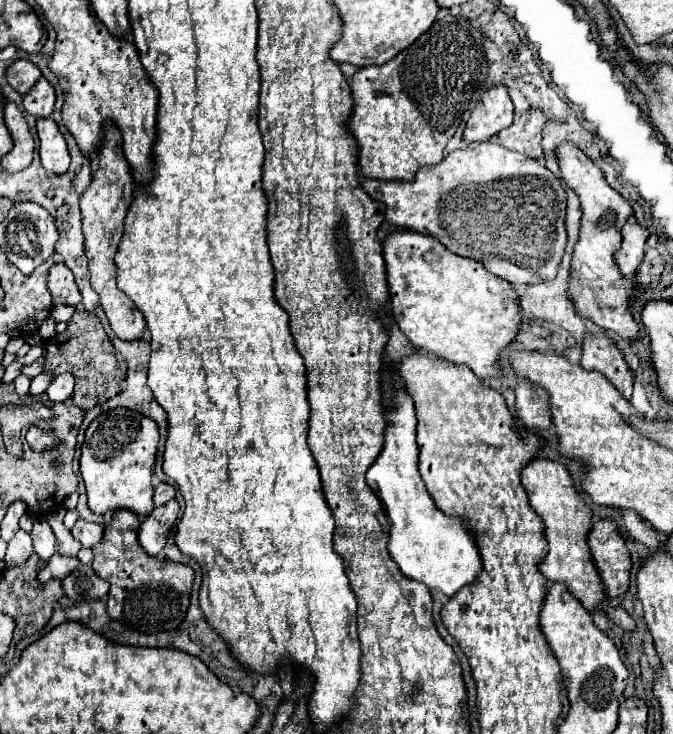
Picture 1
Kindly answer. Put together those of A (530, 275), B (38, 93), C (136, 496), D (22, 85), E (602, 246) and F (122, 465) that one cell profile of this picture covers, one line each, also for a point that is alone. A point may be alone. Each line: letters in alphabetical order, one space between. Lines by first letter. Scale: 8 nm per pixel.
A
B
C F
D
E

